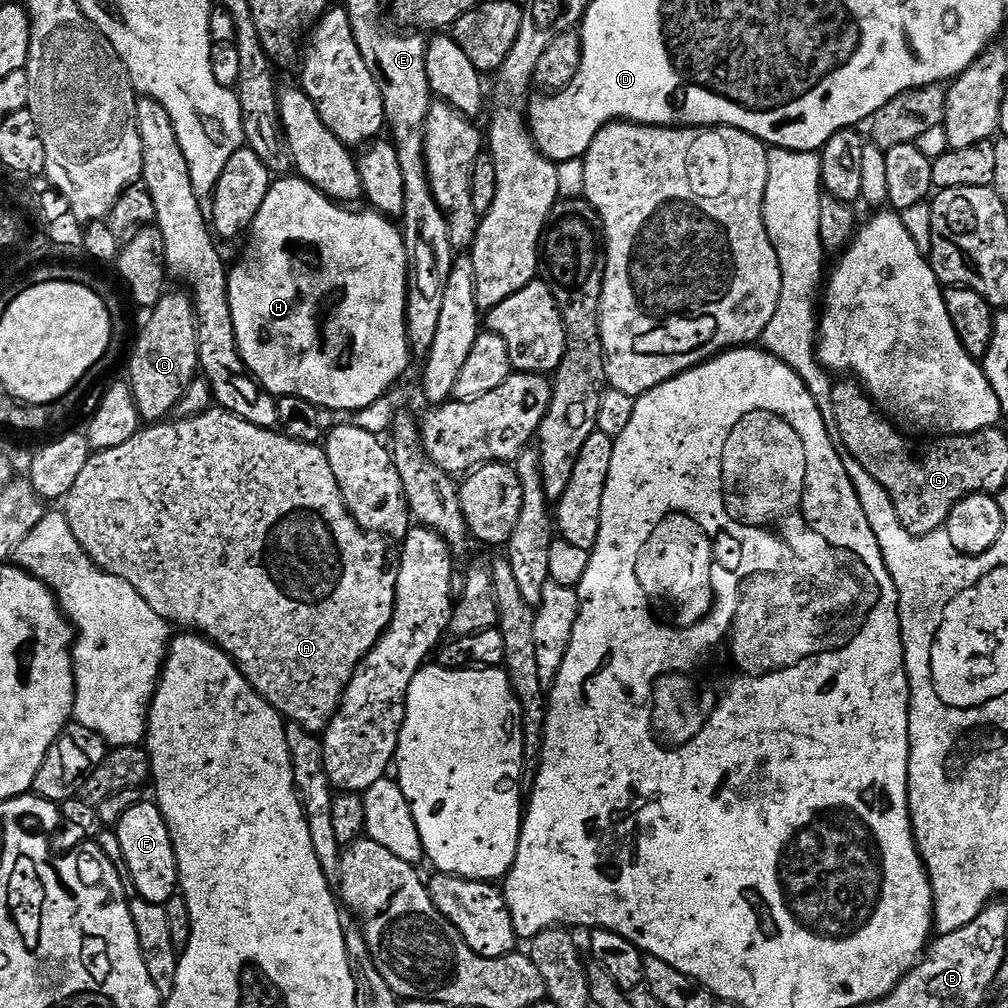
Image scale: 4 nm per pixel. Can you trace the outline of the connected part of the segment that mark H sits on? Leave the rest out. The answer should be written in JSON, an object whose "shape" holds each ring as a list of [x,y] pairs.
{"shape":[[[289,174],[289,175],[287,175],[287,176],[285,176],[285,177],[283,177],[283,178],[280,178],[280,179],[277,179],[277,180],[276,180],[276,181],[275,181],[275,183],[273,183],[273,185],[272,185],[272,188],[271,188],[271,189],[270,189],[270,190],[269,190],[269,191],[268,191],[268,193],[267,193],[267,194],[266,194],[266,202],[262,202],[262,210],[258,210],[258,214],[257,214],[257,215],[256,215],[256,217],[255,217],[255,218],[254,218],[254,222],[253,222],[253,223],[252,223],[252,226],[251,226],[251,229],[250,229],[250,231],[249,231],[249,232],[248,232],[248,233],[247,233],[247,236],[246,236],[246,239],[247,239],[247,238],[248,238],[248,245],[246,245],[246,246],[245,246],[245,248],[244,248],[244,252],[245,252],[245,256],[244,256],[244,257],[242,257],[242,258],[241,258],[241,260],[240,260],[240,261],[238,261],[238,262],[237,262],[237,264],[236,264],[236,265],[234,265],[234,266],[233,266],[233,265],[231,265],[231,268],[230,268],[230,271],[229,271],[229,273],[228,273],[228,297],[229,297],[229,298],[230,298],[230,314],[231,314],[231,315],[232,315],[232,317],[233,317],[233,318],[234,318],[234,330],[235,330],[235,331],[236,331],[236,345],[237,345],[237,346],[238,346],[238,350],[239,350],[239,351],[240,351],[240,357],[242,357],[242,359],[244,359],[244,365],[245,365],[245,366],[246,366],[246,367],[248,367],[248,370],[249,370],[249,372],[251,372],[251,373],[252,373],[252,375],[253,375],[253,376],[255,376],[255,377],[256,377],[256,379],[257,379],[257,380],[259,380],[259,382],[260,382],[260,384],[261,384],[261,385],[262,385],[262,386],[263,386],[263,388],[264,388],[264,389],[266,389],[266,391],[267,391],[267,392],[268,392],[268,393],[269,393],[269,394],[271,394],[271,395],[272,395],[272,396],[274,396],[274,397],[277,397],[277,398],[279,398],[279,397],[282,397],[282,396],[297,396],[297,397],[298,397],[298,398],[306,398],[306,399],[307,399],[307,400],[309,400],[309,401],[310,401],[310,402],[314,402],[314,403],[315,403],[315,404],[317,404],[317,406],[318,406],[318,407],[320,407],[320,408],[321,408],[321,410],[327,410],[327,411],[328,411],[328,412],[329,412],[329,413],[331,413],[331,412],[330,412],[330,411],[332,411],[332,412],[348,412],[348,414],[354,414],[354,413],[355,413],[355,412],[357,412],[357,411],[358,411],[358,410],[362,410],[362,409],[363,409],[363,408],[365,408],[365,407],[366,407],[366,406],[370,406],[370,405],[371,405],[371,404],[373,404],[373,403],[374,403],[374,402],[378,402],[378,398],[382,398],[382,397],[383,397],[383,396],[386,396],[386,395],[389,395],[389,393],[391,393],[391,392],[392,392],[392,391],[393,391],[393,389],[395,389],[395,388],[392,388],[392,387],[394,387],[394,386],[395,386],[395,384],[396,384],[396,383],[398,383],[398,382],[399,382],[399,380],[400,380],[400,375],[402,375],[402,374],[403,374],[403,372],[404,372],[404,371],[406,371],[406,370],[407,370],[407,368],[408,368],[408,360],[409,360],[409,361],[410,361],[410,337],[409,337],[409,335],[408,335],[408,251],[407,251],[407,250],[406,250],[406,246],[405,246],[405,245],[404,245],[404,233],[403,233],[403,231],[401,231],[401,229],[400,229],[400,228],[399,228],[399,227],[397,227],[397,225],[396,225],[396,228],[395,228],[395,226],[394,226],[394,225],[392,225],[392,224],[395,224],[395,223],[393,223],[393,221],[392,221],[392,220],[391,220],[391,219],[389,219],[389,217],[387,217],[387,216],[382,216],[382,215],[380,215],[380,213],[379,213],[379,212],[377,212],[377,211],[375,211],[375,210],[367,210],[367,211],[368,211],[368,212],[351,212],[351,211],[352,211],[352,210],[353,210],[353,209],[352,209],[352,208],[351,208],[351,207],[348,207],[348,206],[345,206],[345,205],[343,205],[343,204],[341,204],[341,203],[339,203],[339,202],[337,202],[337,201],[335,201],[335,200],[332,200],[332,199],[330,199],[330,198],[329,198],[329,197],[328,197],[328,196],[326,196],[326,195],[324,195],[324,193],[322,193],[322,192],[319,192],[319,191],[318,191],[318,189],[316,189],[316,188],[315,188],[315,187],[314,187],[314,185],[313,185],[313,184],[311,184],[311,183],[310,183],[310,182],[306,182],[306,181],[305,181],[305,180],[302,180],[302,179],[300,179],[300,177],[299,177],[299,175],[296,175],[296,174]]]}

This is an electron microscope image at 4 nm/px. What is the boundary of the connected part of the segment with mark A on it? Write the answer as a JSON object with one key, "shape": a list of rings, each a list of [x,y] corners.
{"shape":[[[211,406],[205,412],[197,414],[197,416],[188,416],[184,419],[176,418],[171,422],[156,422],[151,426],[141,427],[140,431],[134,434],[134,438],[130,438],[130,442],[122,442],[122,446],[114,446],[110,450],[102,450],[101,452],[93,451],[92,456],[86,462],[86,467],[82,470],[82,475],[78,477],[78,482],[74,482],[74,490],[70,490],[70,494],[63,501],[62,511],[70,522],[70,530],[74,534],[74,538],[78,538],[82,550],[86,550],[86,554],[103,572],[109,572],[126,582],[130,582],[130,586],[134,586],[134,590],[138,590],[138,594],[142,594],[142,598],[146,598],[146,602],[150,602],[150,610],[154,610],[154,614],[158,614],[162,619],[167,620],[169,625],[175,626],[177,629],[180,627],[180,630],[191,630],[193,633],[207,636],[212,643],[219,646],[240,667],[240,673],[248,679],[250,686],[273,710],[279,712],[285,721],[291,722],[297,728],[303,728],[306,732],[320,734],[328,727],[328,724],[334,718],[336,709],[340,706],[340,697],[343,696],[345,688],[352,680],[353,674],[356,673],[356,667],[363,662],[364,655],[384,637],[384,632],[392,621],[394,606],[396,605],[396,587],[398,586],[399,572],[394,548],[392,552],[391,546],[388,545],[391,543],[385,537],[365,532],[363,528],[358,526],[358,522],[354,517],[348,513],[348,507],[344,504],[340,487],[334,478],[334,470],[326,458],[323,447],[320,444],[303,444],[301,440],[292,440],[271,428],[259,428],[250,422],[246,422],[241,416],[235,416],[233,412],[227,412],[225,408]]]}

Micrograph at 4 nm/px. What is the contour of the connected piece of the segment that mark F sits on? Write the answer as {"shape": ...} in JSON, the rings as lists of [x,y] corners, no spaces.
{"shape":[[[154,802],[135,804],[114,825],[118,842],[122,842],[122,858],[126,858],[128,880],[136,887],[135,895],[146,902],[167,905],[177,895],[180,871],[170,842],[168,823]]]}

